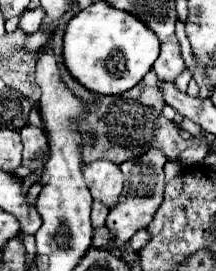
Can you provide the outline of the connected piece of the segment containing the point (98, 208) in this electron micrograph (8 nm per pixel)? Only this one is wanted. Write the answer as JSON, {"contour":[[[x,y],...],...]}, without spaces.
{"contour":[[[93,200],[93,206],[91,206],[91,222],[93,222],[93,228],[103,226],[103,224],[105,224],[107,214],[109,214],[109,208],[105,208],[105,204],[103,204],[103,202]]]}

